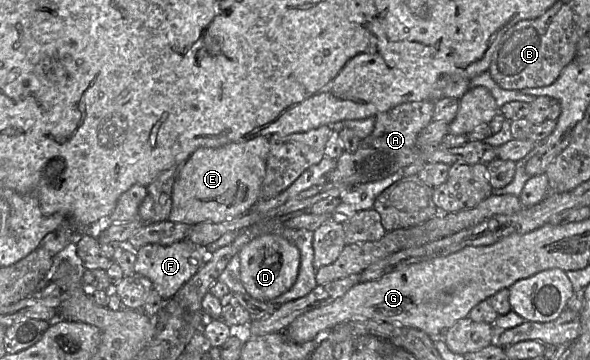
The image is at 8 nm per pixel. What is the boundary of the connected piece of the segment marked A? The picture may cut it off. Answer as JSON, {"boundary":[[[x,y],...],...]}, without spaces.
{"boundary":[[[430,100],[407,102],[379,113],[376,116],[373,132],[362,139],[355,152],[344,151],[337,159],[334,170],[326,176],[326,182],[340,185],[361,185],[382,180],[389,175],[403,169],[417,161],[434,163],[441,162],[448,165],[455,163],[485,164],[498,158],[498,147],[483,141],[468,141],[455,148],[438,146],[419,147],[418,134],[433,121],[435,102]]]}

